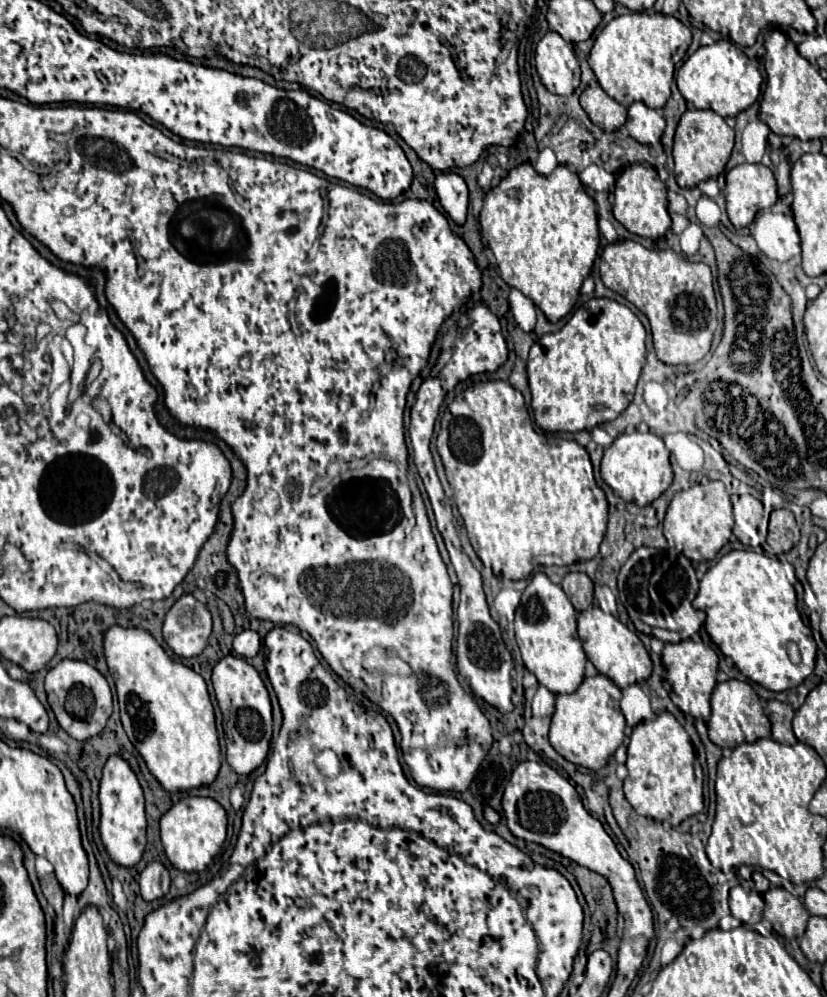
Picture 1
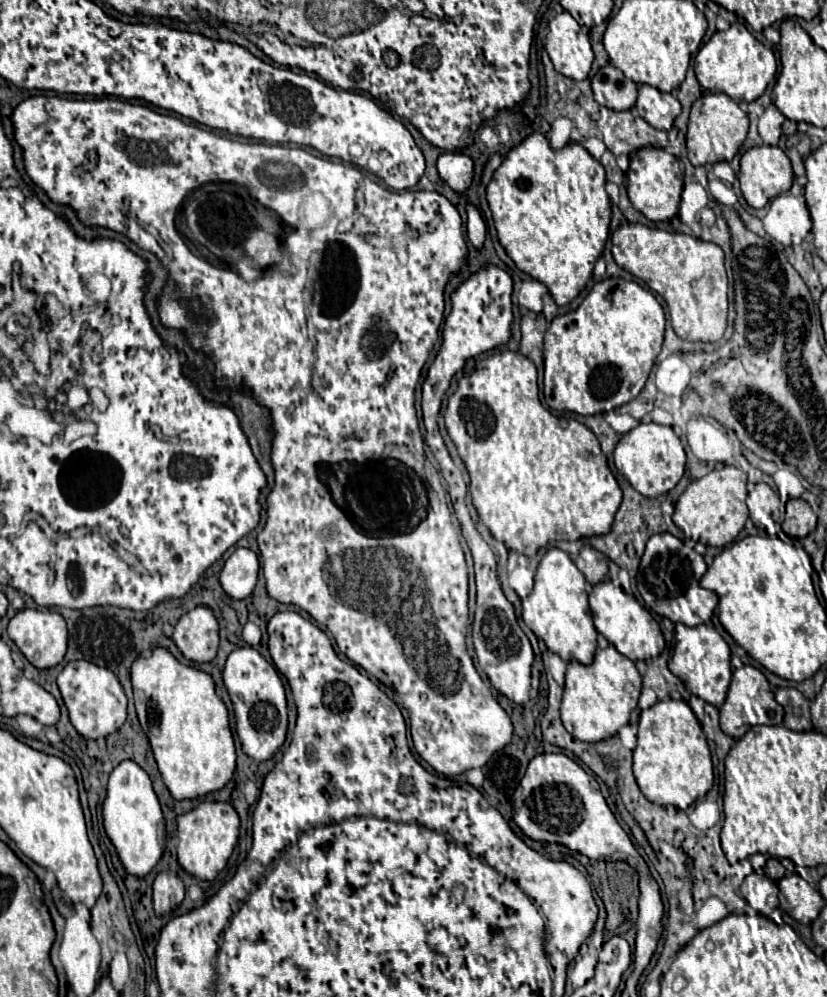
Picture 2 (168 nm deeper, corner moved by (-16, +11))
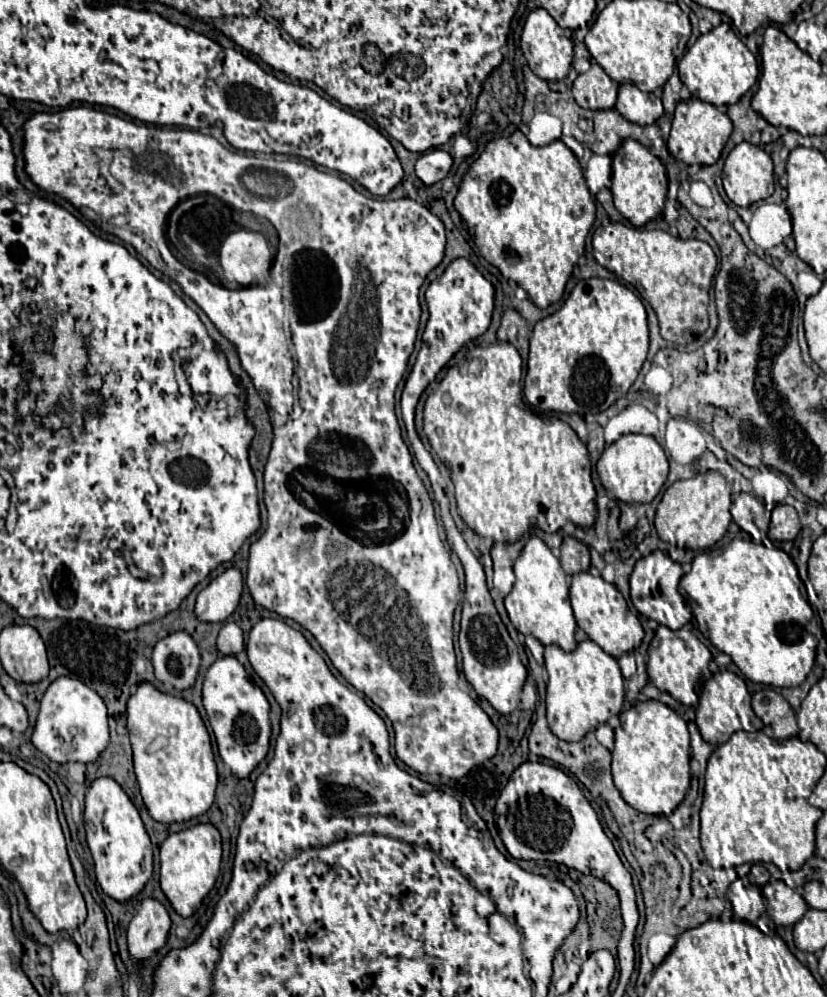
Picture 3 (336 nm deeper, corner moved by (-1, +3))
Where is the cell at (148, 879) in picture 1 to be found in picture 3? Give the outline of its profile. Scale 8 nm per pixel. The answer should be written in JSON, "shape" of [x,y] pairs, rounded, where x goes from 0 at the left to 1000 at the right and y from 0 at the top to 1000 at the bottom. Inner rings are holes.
{"shape":[[[185,901],[173,903],[154,931],[154,949],[158,963],[173,967],[175,963],[185,961],[190,953],[200,949],[204,931],[207,923],[202,913]]]}

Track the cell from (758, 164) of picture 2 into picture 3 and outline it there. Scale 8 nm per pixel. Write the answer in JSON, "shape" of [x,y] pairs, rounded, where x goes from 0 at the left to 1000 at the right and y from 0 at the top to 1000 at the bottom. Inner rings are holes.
{"shape":[[[896,142],[891,144],[879,160],[877,160],[877,166],[874,166],[874,187],[877,187],[877,193],[881,197],[881,201],[891,207],[898,207],[898,209],[906,209],[911,203],[918,203],[918,201],[925,201],[935,195],[935,189],[937,189],[937,177],[935,177],[935,162],[932,162],[932,156],[908,144],[908,142]]]}

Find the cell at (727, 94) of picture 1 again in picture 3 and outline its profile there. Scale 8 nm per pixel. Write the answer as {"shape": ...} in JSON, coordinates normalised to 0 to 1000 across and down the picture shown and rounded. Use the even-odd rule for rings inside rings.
{"shape":[[[869,24],[855,34],[848,34],[843,42],[821,60],[819,68],[823,82],[833,88],[833,92],[862,106],[889,104],[915,82],[918,76],[918,66],[913,56],[891,38],[891,34],[884,30],[881,24]]]}

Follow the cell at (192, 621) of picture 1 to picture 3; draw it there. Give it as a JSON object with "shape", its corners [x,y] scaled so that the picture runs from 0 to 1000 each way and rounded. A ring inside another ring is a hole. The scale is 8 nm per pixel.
{"shape":[[[212,634],[185,650],[185,672],[192,684],[221,694],[236,686],[241,674],[241,650],[226,634]]]}

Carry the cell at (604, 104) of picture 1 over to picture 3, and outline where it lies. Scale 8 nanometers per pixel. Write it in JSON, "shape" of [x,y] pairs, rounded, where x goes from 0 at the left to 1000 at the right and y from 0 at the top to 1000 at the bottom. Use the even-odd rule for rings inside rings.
{"shape":[[[715,62],[715,68],[700,74],[690,86],[695,102],[703,108],[712,108],[712,110],[741,108],[746,100],[746,88],[748,84],[739,80],[722,62]]]}

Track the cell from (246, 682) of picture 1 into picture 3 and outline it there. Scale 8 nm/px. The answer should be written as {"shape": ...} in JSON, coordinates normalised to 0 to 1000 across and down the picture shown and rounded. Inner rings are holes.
{"shape":[[[270,658],[255,666],[245,684],[245,710],[258,730],[267,762],[279,770],[284,780],[299,780],[306,770],[320,762],[328,742],[325,704],[318,692],[306,686],[284,658]]]}

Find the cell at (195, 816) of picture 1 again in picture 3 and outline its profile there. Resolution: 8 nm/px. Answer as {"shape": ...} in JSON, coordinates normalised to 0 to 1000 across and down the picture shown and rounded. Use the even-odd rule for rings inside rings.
{"shape":[[[238,826],[233,830],[202,839],[202,843],[195,847],[192,885],[197,897],[202,899],[204,907],[216,919],[229,921],[241,913],[245,901],[260,889],[260,883],[265,879],[265,867],[267,867],[267,837],[258,826]]]}

